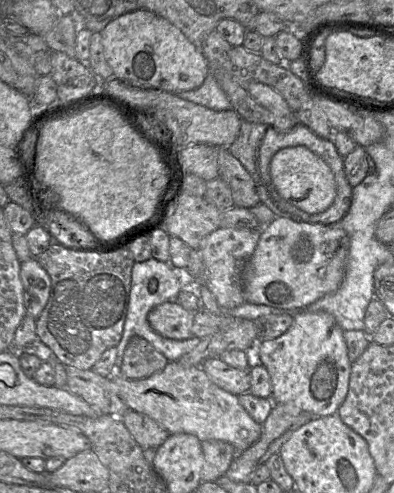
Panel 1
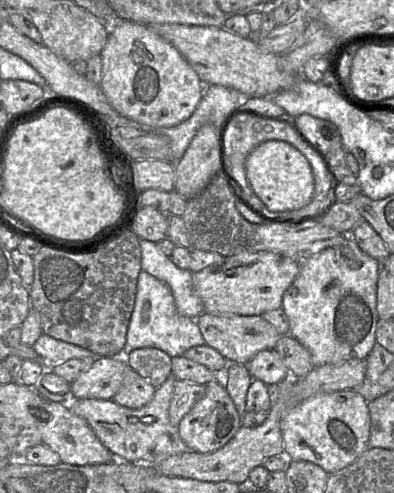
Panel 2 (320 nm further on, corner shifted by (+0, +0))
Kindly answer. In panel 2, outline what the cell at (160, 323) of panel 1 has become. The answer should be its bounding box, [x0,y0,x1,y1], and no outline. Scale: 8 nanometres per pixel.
[196,313,282,364]

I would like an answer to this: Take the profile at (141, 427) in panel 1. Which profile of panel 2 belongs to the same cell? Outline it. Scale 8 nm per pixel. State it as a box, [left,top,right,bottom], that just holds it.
[112,364,155,409]

